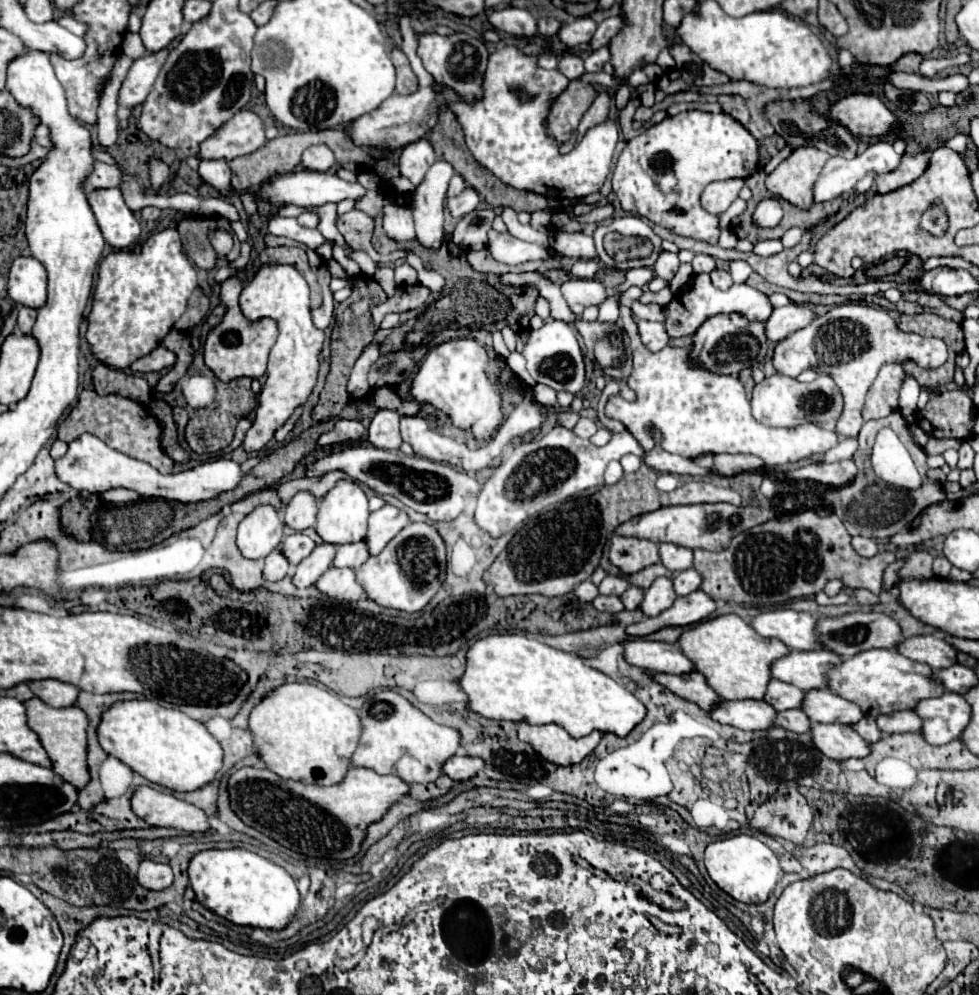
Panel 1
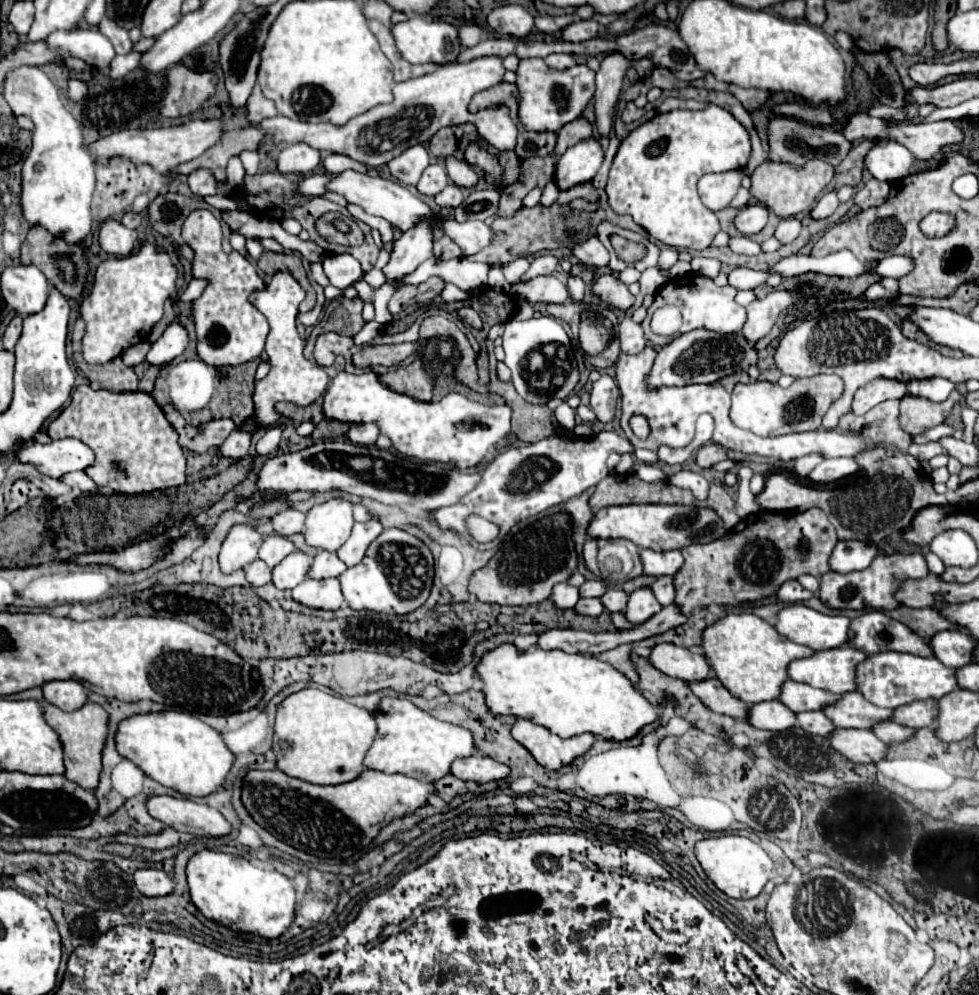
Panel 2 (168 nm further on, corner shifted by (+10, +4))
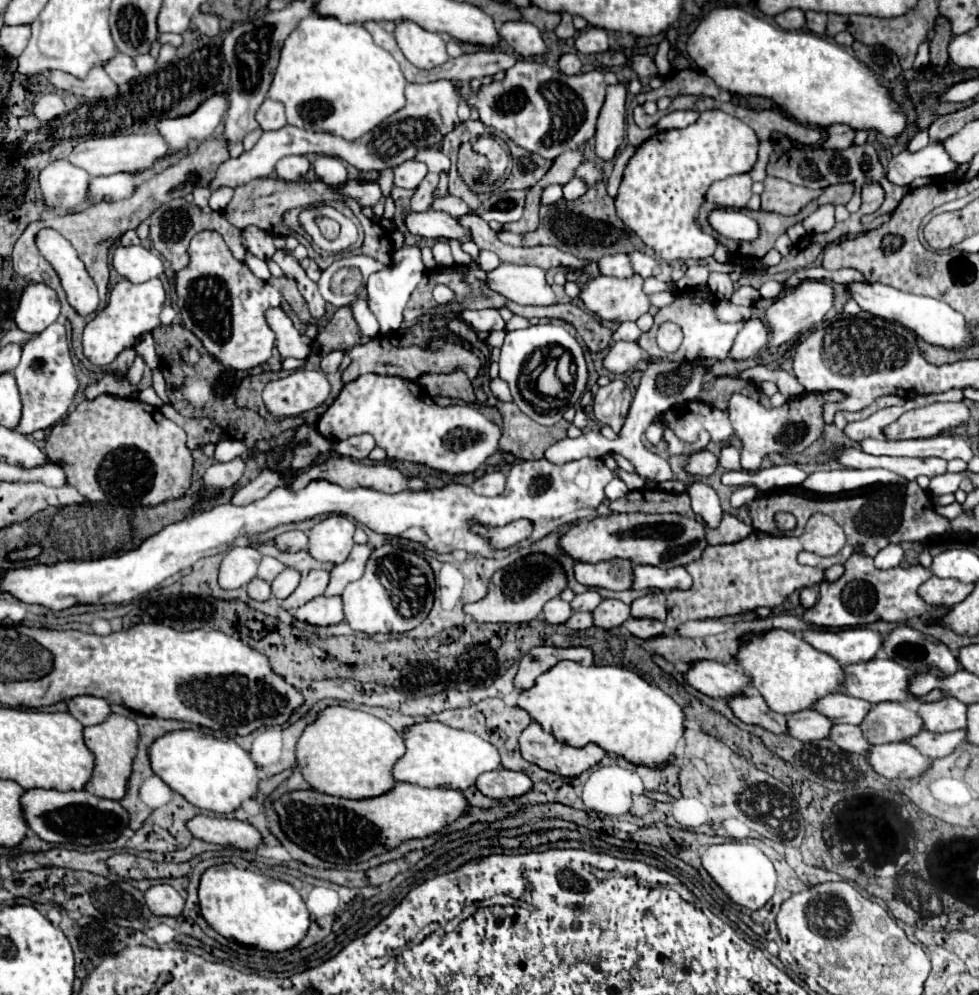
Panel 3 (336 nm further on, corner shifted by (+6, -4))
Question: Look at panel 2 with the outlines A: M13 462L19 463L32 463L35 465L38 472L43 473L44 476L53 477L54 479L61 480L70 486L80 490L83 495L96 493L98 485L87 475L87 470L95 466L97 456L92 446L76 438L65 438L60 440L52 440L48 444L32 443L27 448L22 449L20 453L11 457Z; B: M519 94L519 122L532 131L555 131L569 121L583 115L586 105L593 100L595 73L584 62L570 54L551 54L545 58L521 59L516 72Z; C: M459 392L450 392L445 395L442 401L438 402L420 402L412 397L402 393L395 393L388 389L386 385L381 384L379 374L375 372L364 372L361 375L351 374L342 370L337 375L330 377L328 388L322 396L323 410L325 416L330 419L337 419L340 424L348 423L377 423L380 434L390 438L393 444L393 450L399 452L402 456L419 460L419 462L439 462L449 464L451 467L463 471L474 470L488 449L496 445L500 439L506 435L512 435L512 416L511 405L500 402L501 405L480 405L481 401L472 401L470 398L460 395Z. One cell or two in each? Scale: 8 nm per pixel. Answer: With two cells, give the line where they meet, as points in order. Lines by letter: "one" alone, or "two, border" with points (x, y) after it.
A: two, border (85, 471), (68, 472), (60, 479)
B: two, border (543, 58), (542, 60), (546, 64), (560, 70), (579, 62)
C: one

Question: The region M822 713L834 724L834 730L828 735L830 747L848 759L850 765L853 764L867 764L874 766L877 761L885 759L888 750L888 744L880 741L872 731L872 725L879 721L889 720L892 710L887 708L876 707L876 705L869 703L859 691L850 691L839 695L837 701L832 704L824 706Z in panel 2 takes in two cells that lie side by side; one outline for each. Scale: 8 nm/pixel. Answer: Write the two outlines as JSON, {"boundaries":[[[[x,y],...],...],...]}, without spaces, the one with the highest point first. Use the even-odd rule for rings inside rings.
{"boundaries":[[[[856,690],[839,695],[837,701],[821,710],[835,727],[868,730],[879,721],[889,720],[892,713],[892,710],[869,703]]],[[[835,727],[827,739],[830,747],[846,757],[850,765],[874,766],[887,755],[888,744],[880,741],[868,729]]]]}

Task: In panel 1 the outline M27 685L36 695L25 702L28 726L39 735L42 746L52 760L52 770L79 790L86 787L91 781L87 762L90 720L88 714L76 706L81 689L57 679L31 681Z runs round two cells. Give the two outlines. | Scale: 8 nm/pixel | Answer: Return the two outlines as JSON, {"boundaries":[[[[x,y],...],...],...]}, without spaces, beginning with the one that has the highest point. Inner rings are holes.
{"boundaries":[[[[57,679],[31,681],[27,684],[31,691],[50,707],[66,708],[76,706],[81,692],[79,687]]],[[[34,697],[25,702],[28,716],[28,726],[39,735],[42,746],[52,760],[52,770],[64,781],[74,785],[79,790],[86,787],[91,781],[88,768],[88,741],[87,731],[90,720],[88,714],[80,707],[66,708],[50,707],[43,703],[39,697]]]]}

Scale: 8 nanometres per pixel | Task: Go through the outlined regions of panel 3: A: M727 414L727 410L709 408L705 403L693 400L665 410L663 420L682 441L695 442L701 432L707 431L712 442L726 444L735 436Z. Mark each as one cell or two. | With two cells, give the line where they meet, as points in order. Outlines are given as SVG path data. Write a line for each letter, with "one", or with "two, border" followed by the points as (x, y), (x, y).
A: one

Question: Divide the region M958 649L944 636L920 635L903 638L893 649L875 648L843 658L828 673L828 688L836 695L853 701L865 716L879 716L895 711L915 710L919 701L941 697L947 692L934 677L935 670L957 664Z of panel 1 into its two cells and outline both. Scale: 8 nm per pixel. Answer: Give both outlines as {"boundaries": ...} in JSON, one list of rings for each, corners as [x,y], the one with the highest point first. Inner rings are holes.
{"boundaries":[[[[920,635],[903,638],[896,650],[904,657],[926,663],[935,670],[946,669],[957,664],[958,649],[945,640],[944,636]]],[[[875,648],[843,658],[828,673],[828,688],[836,695],[853,701],[865,716],[879,716],[895,711],[915,710],[919,701],[941,697],[947,692],[934,677],[935,669],[901,655],[896,648]]]]}

